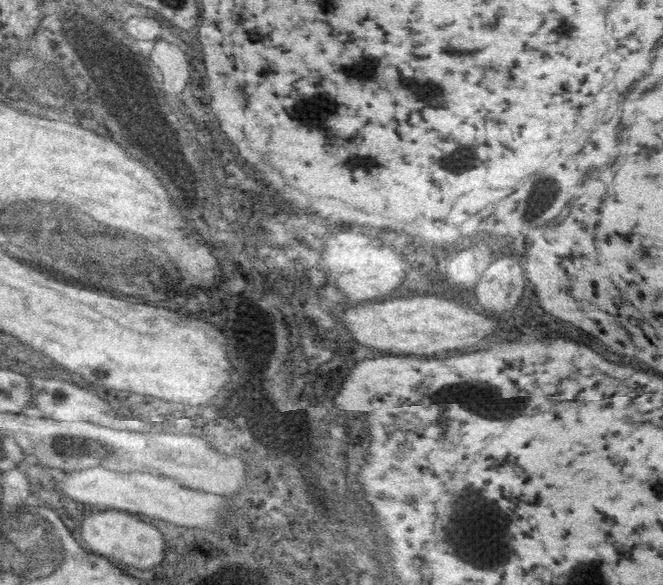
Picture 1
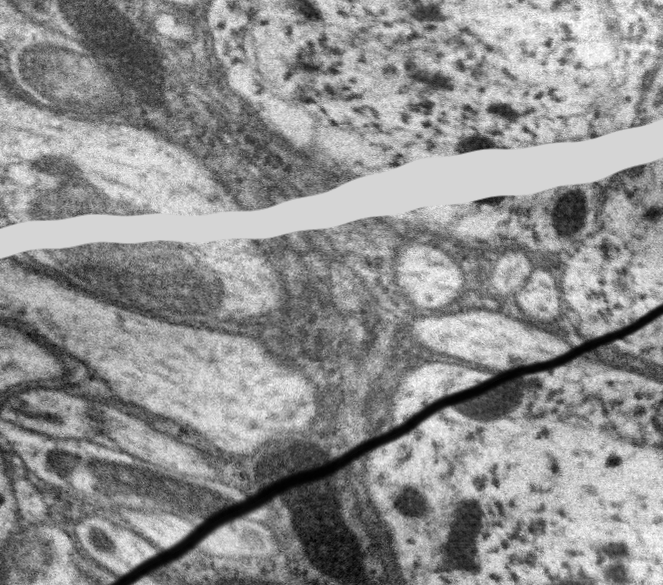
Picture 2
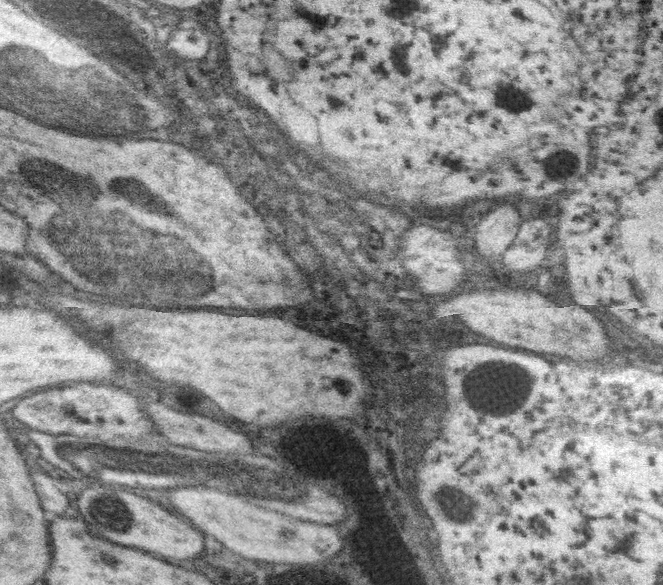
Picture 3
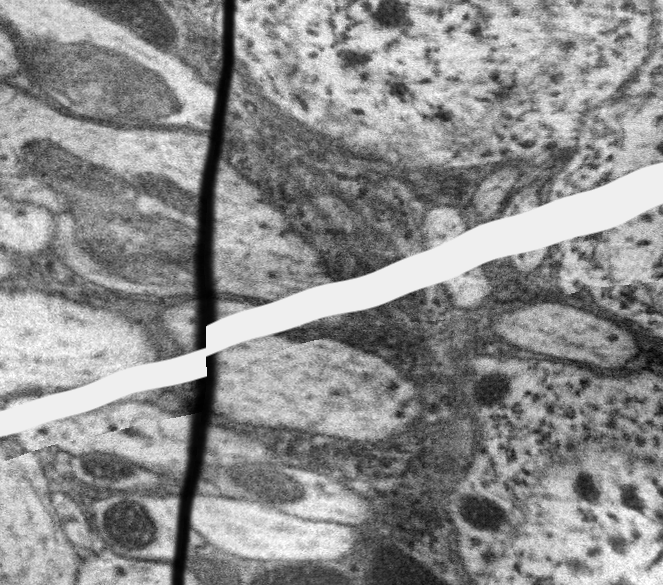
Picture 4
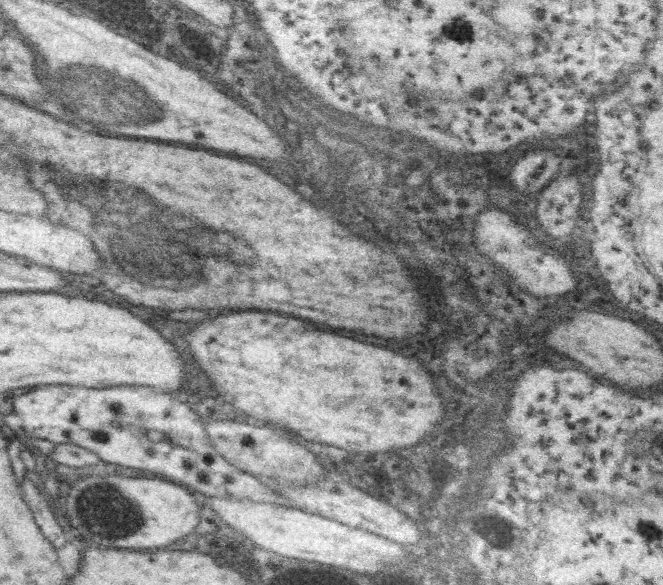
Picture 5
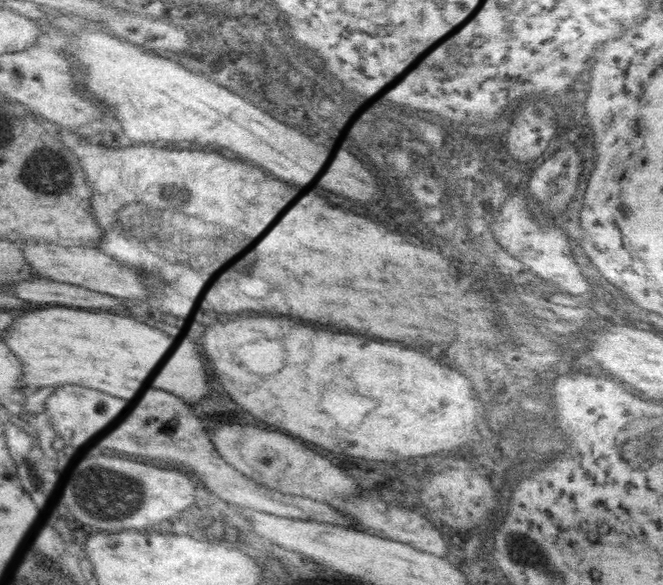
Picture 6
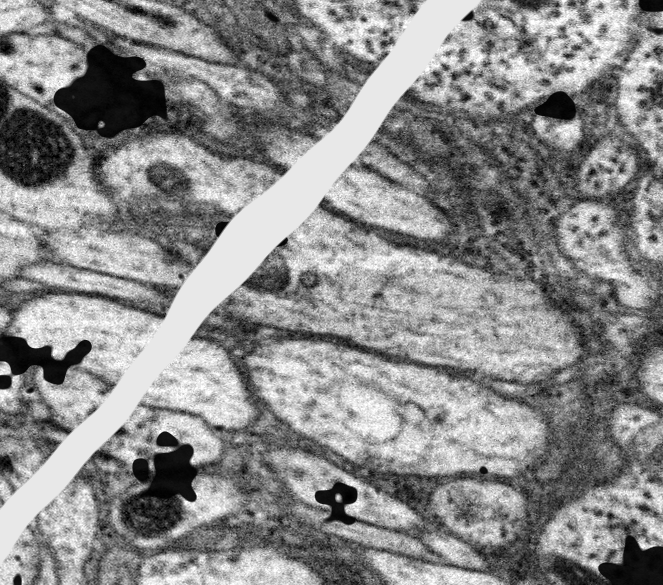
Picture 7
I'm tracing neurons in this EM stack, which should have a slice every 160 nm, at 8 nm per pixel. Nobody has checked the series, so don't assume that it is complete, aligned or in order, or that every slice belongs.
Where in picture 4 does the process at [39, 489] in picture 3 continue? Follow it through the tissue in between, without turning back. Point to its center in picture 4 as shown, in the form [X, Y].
[76, 525]

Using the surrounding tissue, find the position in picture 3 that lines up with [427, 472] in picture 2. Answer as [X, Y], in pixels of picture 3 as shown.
[449, 471]

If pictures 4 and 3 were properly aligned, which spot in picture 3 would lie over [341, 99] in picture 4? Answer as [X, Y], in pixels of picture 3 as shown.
[354, 102]

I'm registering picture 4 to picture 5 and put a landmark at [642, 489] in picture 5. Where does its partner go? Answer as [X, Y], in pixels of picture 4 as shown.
[657, 485]

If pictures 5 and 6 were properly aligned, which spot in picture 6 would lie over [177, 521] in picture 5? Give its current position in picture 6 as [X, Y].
[159, 509]

